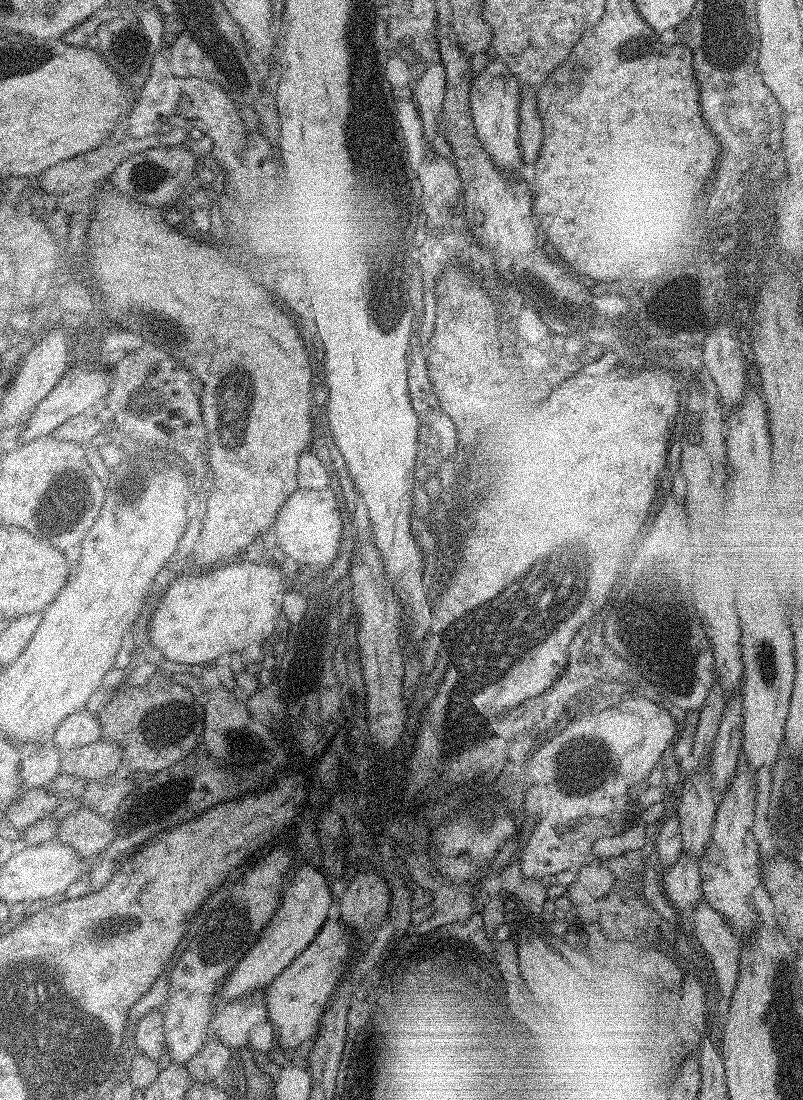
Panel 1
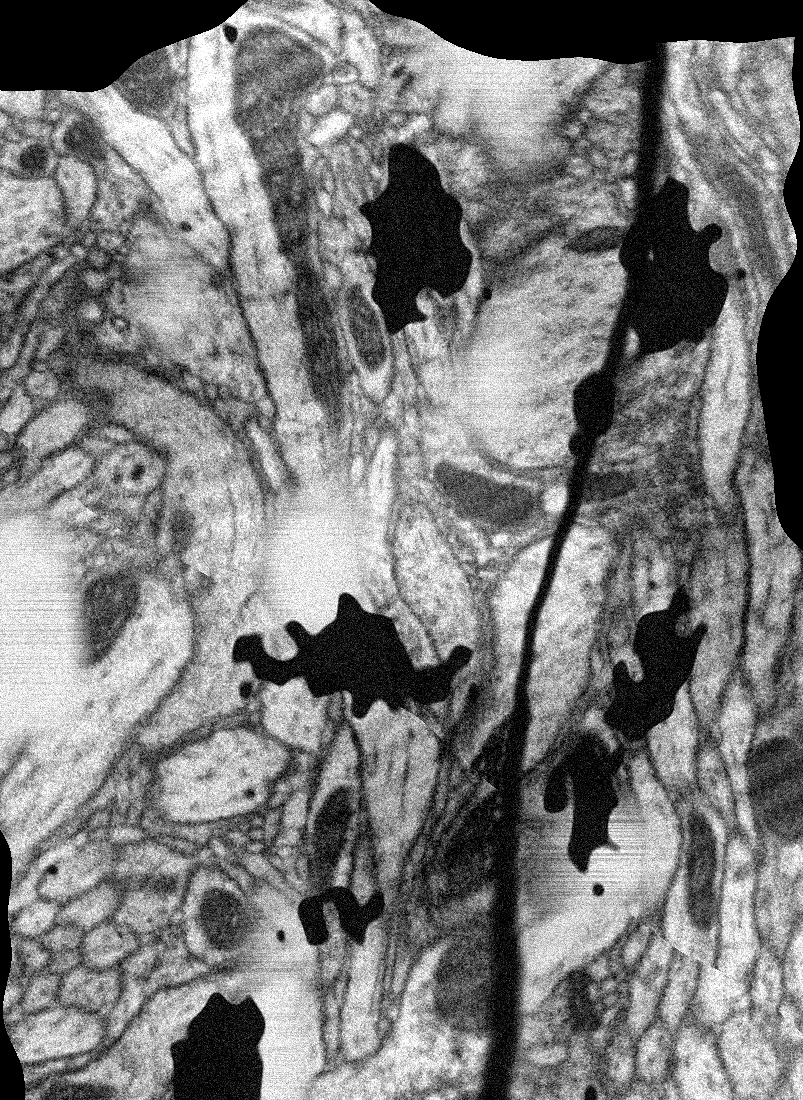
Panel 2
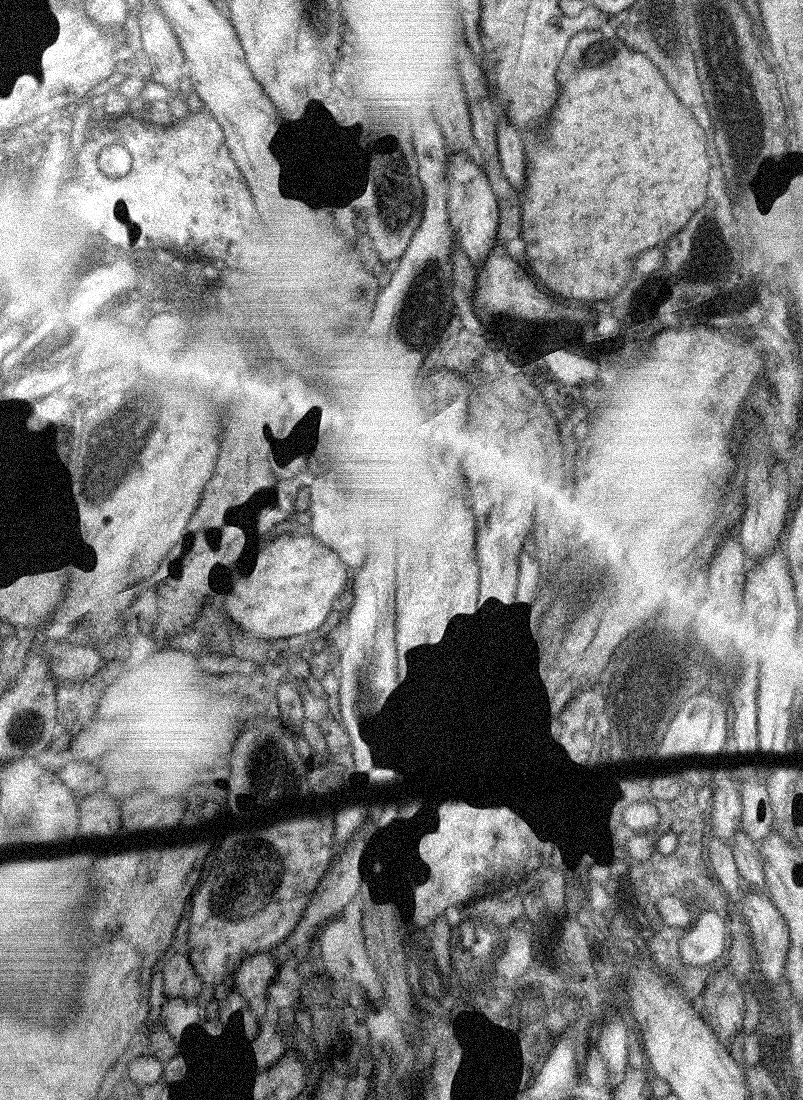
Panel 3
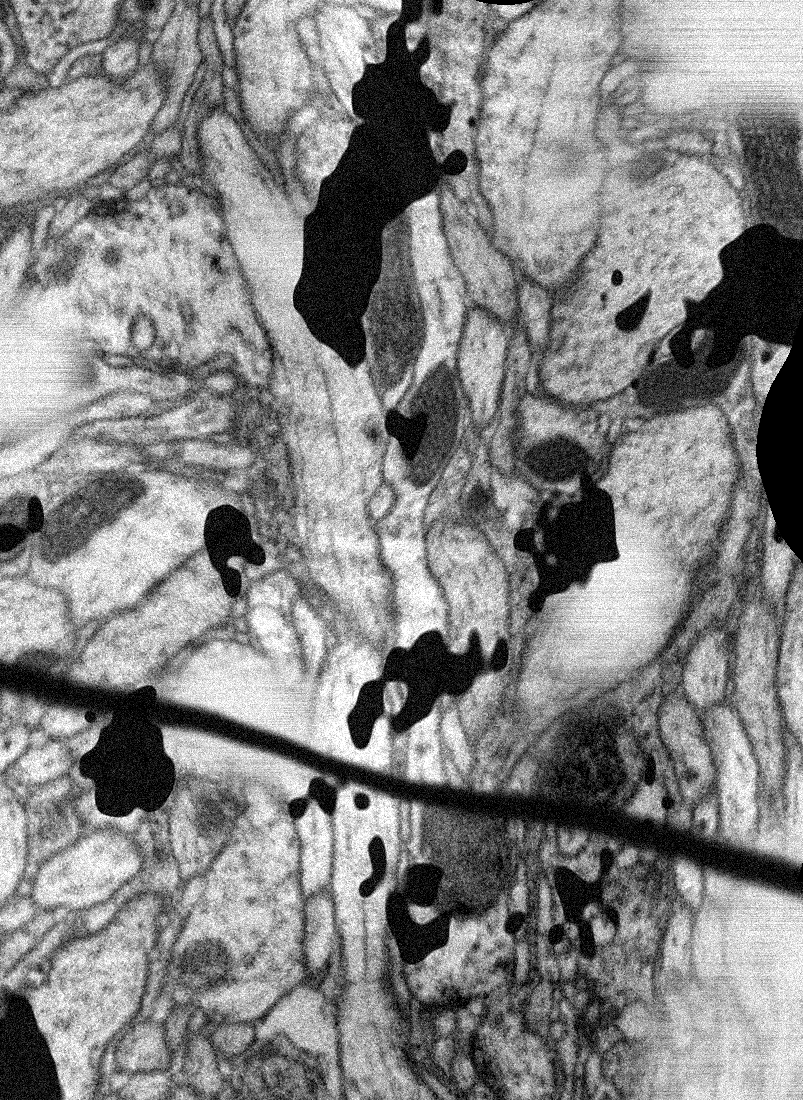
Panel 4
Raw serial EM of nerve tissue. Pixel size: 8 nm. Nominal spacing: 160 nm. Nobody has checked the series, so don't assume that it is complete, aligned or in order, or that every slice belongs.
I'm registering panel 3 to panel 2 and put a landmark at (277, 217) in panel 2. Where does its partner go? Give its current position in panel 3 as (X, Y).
(312, 82)

